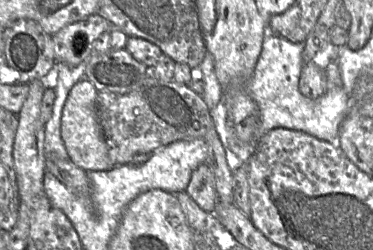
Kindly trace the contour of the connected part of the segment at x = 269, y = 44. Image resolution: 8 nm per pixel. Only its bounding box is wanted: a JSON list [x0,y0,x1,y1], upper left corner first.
[225,33,349,161]

